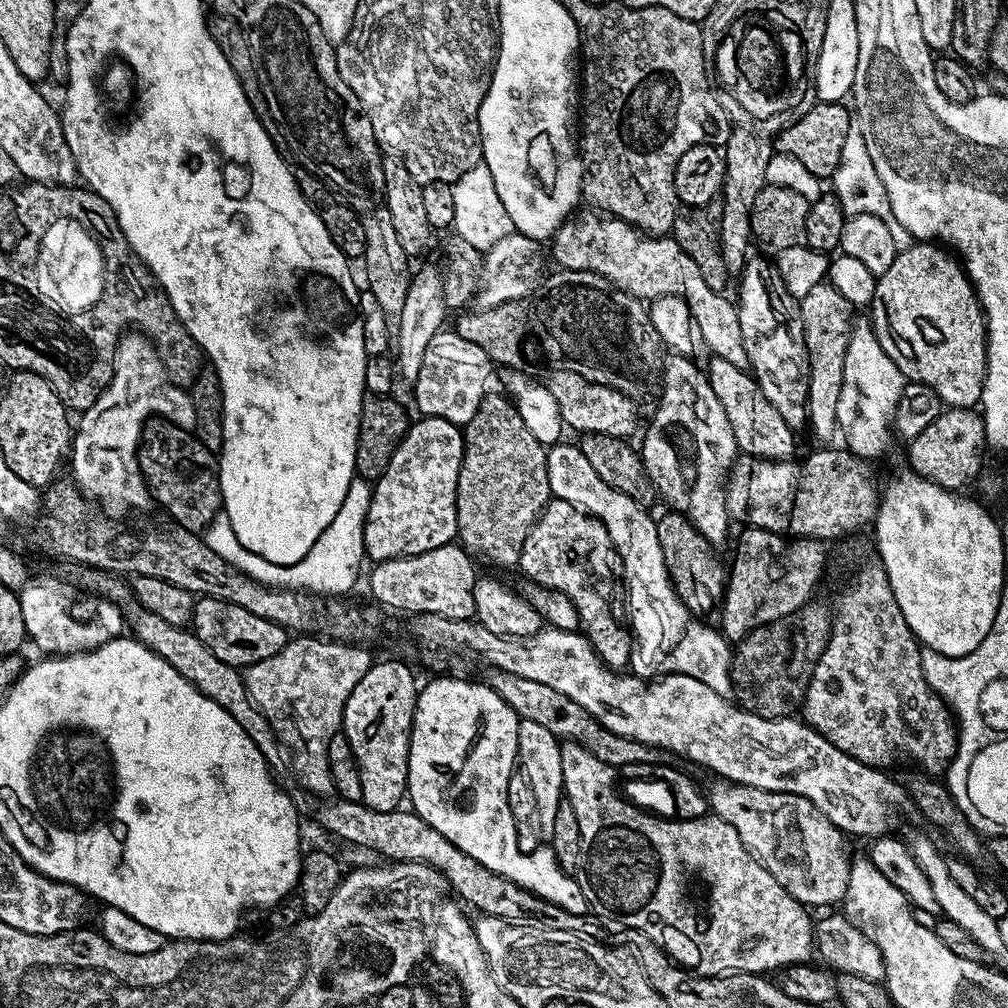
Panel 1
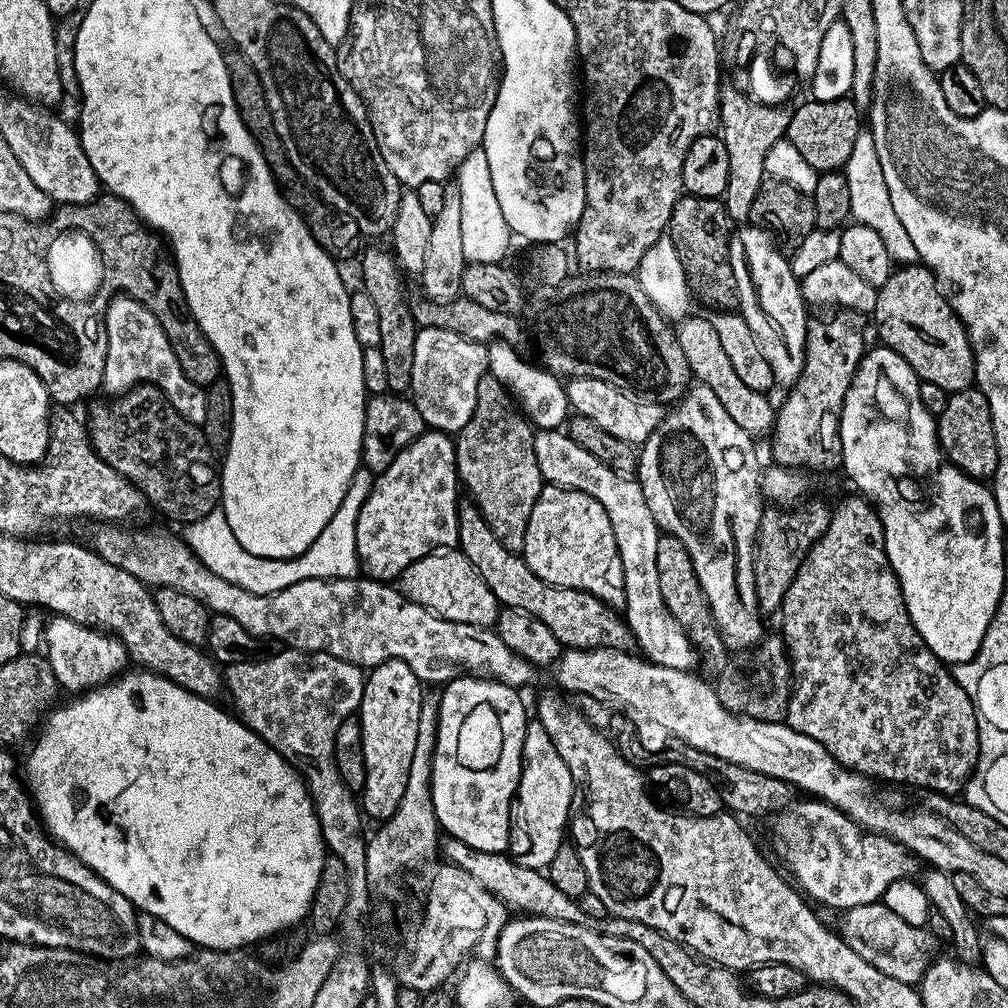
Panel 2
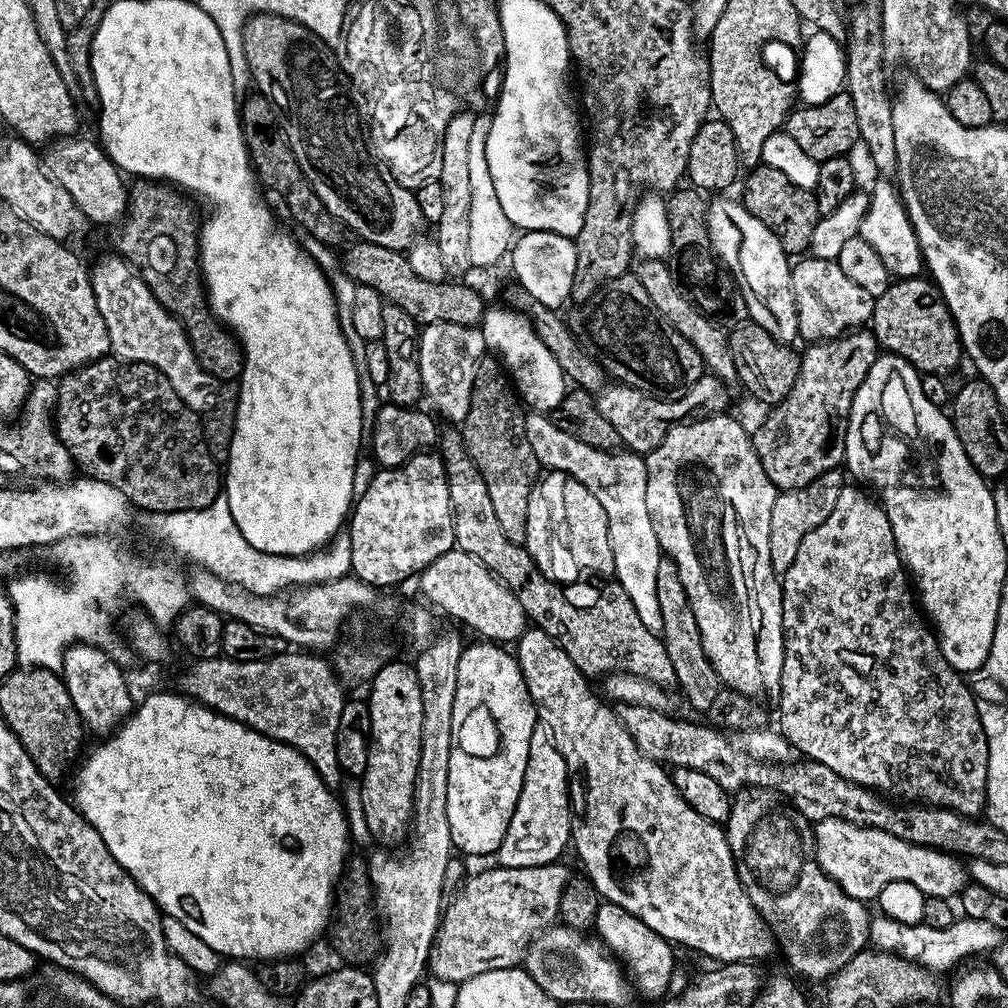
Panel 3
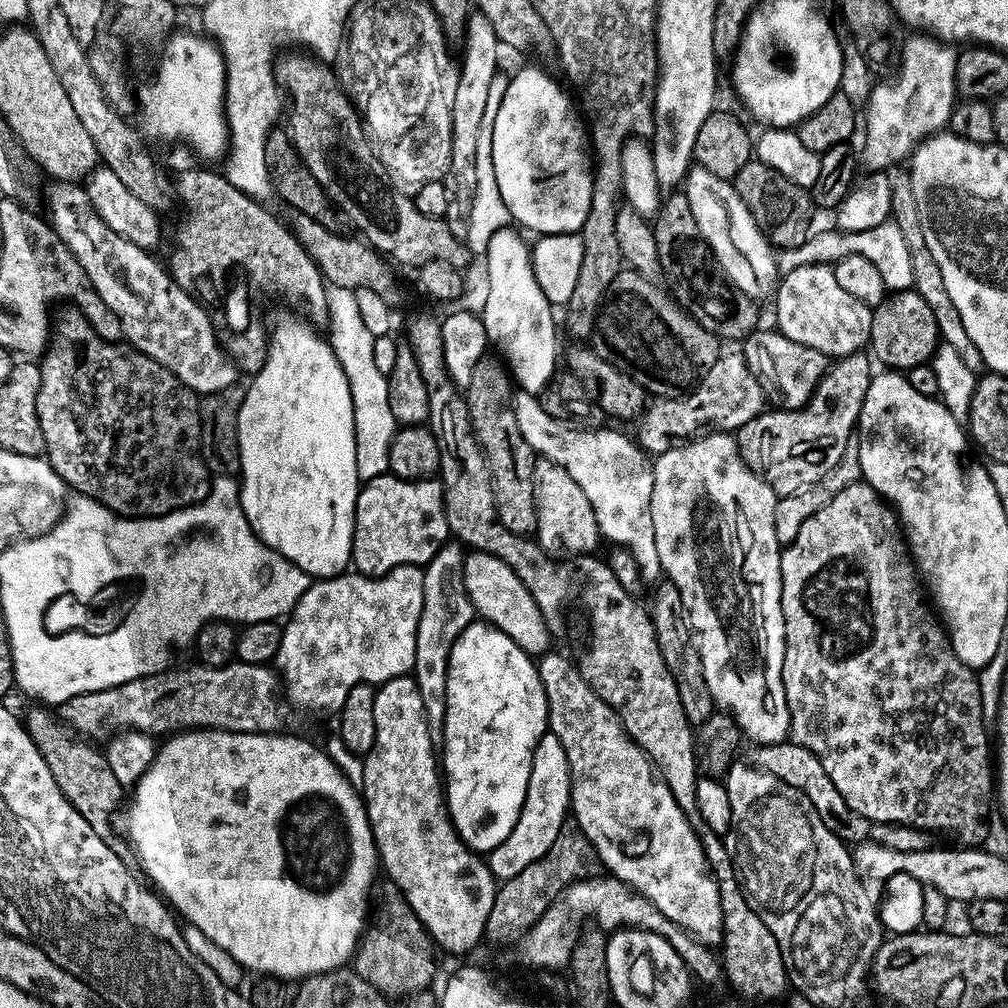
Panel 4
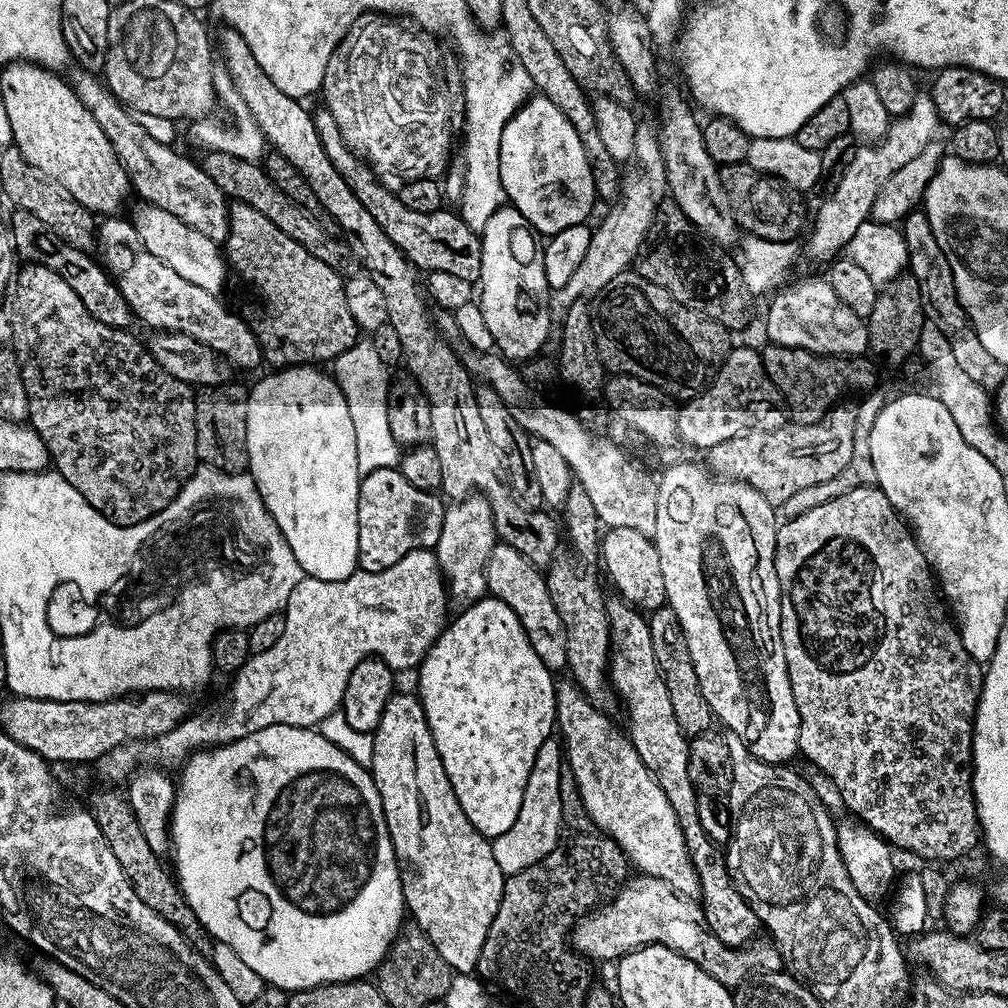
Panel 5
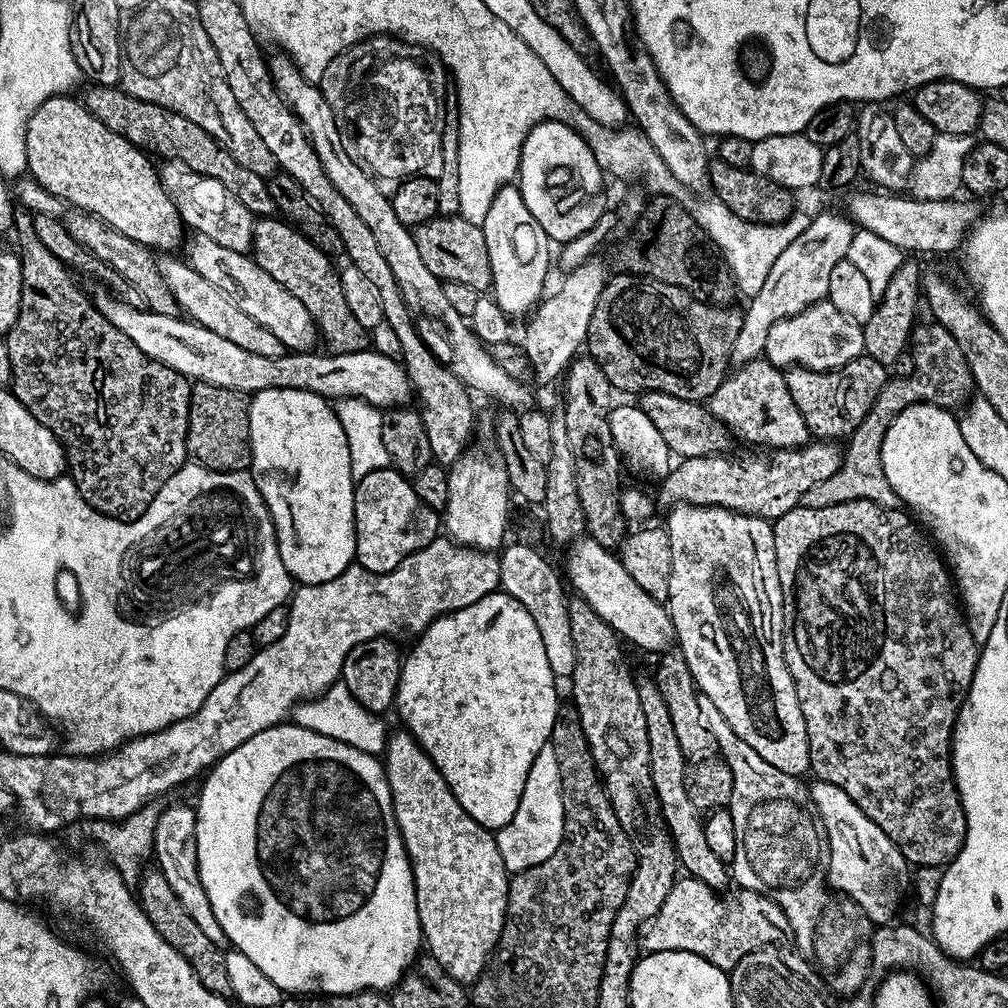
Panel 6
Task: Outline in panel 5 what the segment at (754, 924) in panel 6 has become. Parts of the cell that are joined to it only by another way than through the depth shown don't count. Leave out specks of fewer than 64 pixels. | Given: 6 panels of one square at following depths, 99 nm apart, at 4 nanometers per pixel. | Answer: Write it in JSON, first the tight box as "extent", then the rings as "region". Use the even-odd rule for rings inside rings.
{"extent":[570,874,762,990],"region":[[[643,874],[637,875],[637,877],[631,877],[611,900],[575,921],[570,933],[570,942],[577,953],[585,957],[590,956],[598,960],[616,962],[643,946],[663,945],[681,953],[686,959],[702,968],[706,974],[710,974],[712,978],[716,978],[718,982],[731,990],[741,987],[747,981],[746,976],[761,964],[762,950],[758,944],[753,945],[751,949],[738,949],[728,948],[720,942],[717,936],[710,931],[703,907],[695,899],[673,891],[672,887],[668,883],[662,882],[661,879]]]}

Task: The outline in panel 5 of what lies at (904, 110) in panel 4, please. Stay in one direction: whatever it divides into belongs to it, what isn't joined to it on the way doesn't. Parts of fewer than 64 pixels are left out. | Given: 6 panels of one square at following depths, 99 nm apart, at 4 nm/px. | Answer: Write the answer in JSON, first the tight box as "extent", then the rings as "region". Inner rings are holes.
{"extent":[808,94,941,261],"region":[[[918,94],[908,113],[895,117],[889,123],[888,132],[883,140],[857,147],[854,162],[850,162],[842,182],[838,182],[838,190],[827,193],[825,200],[828,201],[817,212],[815,209],[814,219],[810,224],[812,237],[808,240],[808,248],[818,259],[831,261],[847,249],[850,238],[858,234],[858,226],[869,223],[874,198],[878,198],[882,186],[890,182],[890,174],[894,174],[894,170],[902,170],[906,162],[918,158],[918,154],[922,154],[922,150],[926,150],[926,146],[937,139],[936,127],[941,127],[941,124],[931,95]]]}

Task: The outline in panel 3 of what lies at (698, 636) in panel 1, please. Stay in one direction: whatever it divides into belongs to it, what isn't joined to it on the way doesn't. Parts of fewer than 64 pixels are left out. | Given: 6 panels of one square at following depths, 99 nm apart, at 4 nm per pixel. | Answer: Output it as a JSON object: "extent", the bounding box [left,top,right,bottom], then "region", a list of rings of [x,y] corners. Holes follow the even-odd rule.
{"extent":[524,414,662,633],"region":[[[528,414],[524,417],[526,426],[526,438],[530,438],[530,447],[538,458],[538,462],[545,469],[554,472],[564,472],[567,476],[573,476],[598,502],[602,502],[602,510],[606,510],[608,519],[608,533],[610,534],[610,550],[612,551],[612,572],[615,583],[622,586],[626,594],[630,596],[634,608],[638,611],[638,618],[645,623],[651,632],[661,633],[662,612],[659,609],[657,594],[655,593],[655,579],[658,575],[658,562],[662,559],[658,534],[654,534],[654,526],[650,522],[650,510],[646,510],[646,466],[645,457],[631,450],[613,450],[603,452],[594,446],[586,446],[586,442],[578,442],[566,430],[553,422],[544,414]]]}

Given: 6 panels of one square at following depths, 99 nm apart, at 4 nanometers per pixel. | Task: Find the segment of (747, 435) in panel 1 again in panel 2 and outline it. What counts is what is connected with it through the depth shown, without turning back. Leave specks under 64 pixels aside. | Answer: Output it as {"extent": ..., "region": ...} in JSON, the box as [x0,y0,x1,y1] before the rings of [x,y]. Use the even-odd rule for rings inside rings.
{"extent":[674,314,775,438],"region":[[[690,314],[677,323],[674,331],[679,346],[682,347],[682,352],[686,355],[693,377],[714,391],[718,402],[721,402],[725,407],[726,414],[734,419],[734,422],[737,422],[742,430],[746,430],[753,438],[767,437],[775,424],[775,405],[770,404],[769,397],[765,393],[752,390],[741,381],[709,317]]]}

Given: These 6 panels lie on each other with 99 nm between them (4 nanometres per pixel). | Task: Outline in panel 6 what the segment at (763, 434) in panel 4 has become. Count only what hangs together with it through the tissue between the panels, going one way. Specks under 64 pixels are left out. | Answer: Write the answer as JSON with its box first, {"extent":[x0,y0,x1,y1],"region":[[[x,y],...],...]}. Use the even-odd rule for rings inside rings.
{"extent":[659,442,842,522],"region":[[[809,442],[801,448],[777,448],[771,453],[772,457],[732,455],[721,454],[699,456],[689,460],[681,459],[670,473],[659,481],[659,507],[661,504],[664,510],[668,510],[677,504],[697,504],[707,508],[728,508],[732,512],[741,512],[747,516],[760,516],[763,520],[775,522],[778,518],[782,518],[782,514],[794,510],[800,504],[800,499],[806,494],[806,490],[818,487],[839,469],[842,448],[836,442]]]}

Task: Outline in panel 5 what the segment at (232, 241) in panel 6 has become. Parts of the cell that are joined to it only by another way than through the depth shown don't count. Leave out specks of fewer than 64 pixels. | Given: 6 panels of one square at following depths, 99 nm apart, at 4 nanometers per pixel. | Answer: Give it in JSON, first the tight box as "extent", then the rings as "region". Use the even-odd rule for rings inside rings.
{"extent":[70,70,230,242],"region":[[[83,70],[77,71],[77,73],[76,77],[71,77],[70,83],[76,89],[82,106],[86,106],[86,110],[90,110],[94,122],[98,122],[98,126],[102,126],[106,138],[110,138],[110,146],[114,146],[118,158],[123,162],[131,189],[140,194],[139,199],[158,206],[162,210],[167,210],[170,214],[174,214],[174,218],[182,218],[182,222],[186,222],[186,226],[206,234],[206,238],[217,242],[227,241],[230,201],[224,191],[204,172],[203,167],[197,161],[195,164],[190,157],[175,152],[170,145],[163,144],[158,137],[151,136],[139,124],[141,121],[112,95],[112,91],[108,89],[107,84],[99,75]]]}

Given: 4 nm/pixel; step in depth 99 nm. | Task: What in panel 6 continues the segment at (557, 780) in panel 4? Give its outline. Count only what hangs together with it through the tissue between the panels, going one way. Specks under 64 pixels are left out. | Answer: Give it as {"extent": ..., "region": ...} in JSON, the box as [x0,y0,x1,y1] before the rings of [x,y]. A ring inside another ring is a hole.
{"extent":[495,742,563,874],"region":[[[549,742],[538,750],[538,758],[534,758],[534,766],[530,766],[530,774],[526,774],[526,786],[522,786],[522,798],[518,810],[514,810],[514,818],[495,833],[498,854],[502,854],[505,870],[515,874],[546,862],[546,858],[558,850],[563,833],[562,774],[558,774],[558,758]]]}

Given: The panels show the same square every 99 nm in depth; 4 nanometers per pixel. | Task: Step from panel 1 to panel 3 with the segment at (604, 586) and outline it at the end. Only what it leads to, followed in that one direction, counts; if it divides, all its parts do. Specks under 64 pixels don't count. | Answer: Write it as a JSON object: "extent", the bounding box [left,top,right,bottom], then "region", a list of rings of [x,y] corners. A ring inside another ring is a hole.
{"extent":[523,471,612,584],"region":[[[545,471],[537,479],[536,485],[530,490],[530,506],[526,514],[526,538],[523,545],[528,549],[530,558],[538,566],[538,570],[556,584],[575,584],[587,572],[612,572],[612,551],[610,550],[610,534],[608,533],[608,519],[606,510],[602,510],[602,502],[582,486],[573,476],[564,472]]]}

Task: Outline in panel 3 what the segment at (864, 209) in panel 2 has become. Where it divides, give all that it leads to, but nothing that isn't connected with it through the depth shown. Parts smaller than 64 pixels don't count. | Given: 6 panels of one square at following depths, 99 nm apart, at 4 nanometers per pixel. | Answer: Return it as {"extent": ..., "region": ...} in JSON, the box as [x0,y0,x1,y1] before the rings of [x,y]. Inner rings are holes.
{"extent":[858,179,925,280],"region":[[[877,179],[877,184],[870,188],[868,209],[862,218],[862,226],[858,233],[866,242],[870,242],[878,258],[886,265],[889,277],[896,280],[915,280],[925,271],[924,255],[916,237],[914,226],[900,201],[897,185],[891,179]]]}

